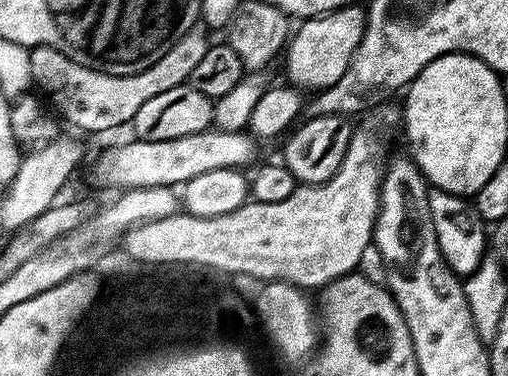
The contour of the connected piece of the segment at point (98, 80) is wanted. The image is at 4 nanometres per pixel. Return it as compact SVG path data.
M194 28L186 36L182 36L182 40L178 40L178 44L174 44L174 48L170 48L170 52L162 56L162 60L154 60L150 68L137 74L107 74L101 70L86 68L86 64L78 64L78 60L70 60L70 56L58 52L58 48L34 46L28 52L32 80L35 89L40 89L39 93L52 101L51 109L61 119L64 117L70 125L77 126L80 130L100 134L103 130L127 127L138 108L146 104L146 100L151 100L170 88L183 86L191 79L194 68L198 68L198 63L202 56L206 56L210 45L210 39L203 32L205 33L203 29Z

